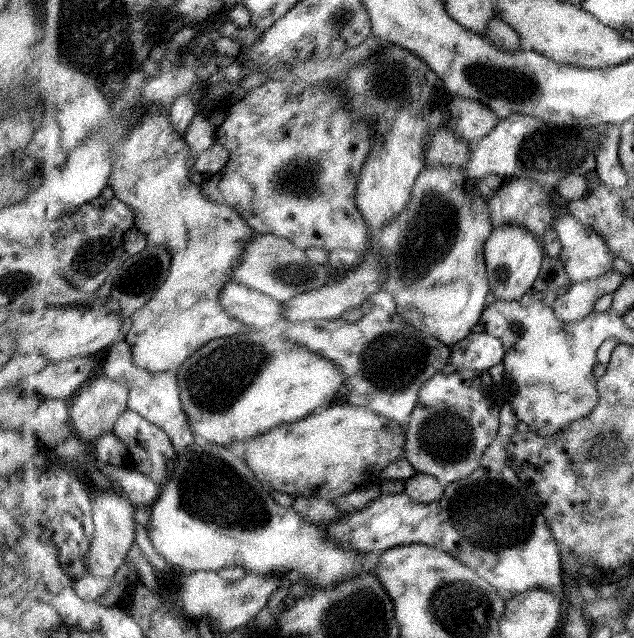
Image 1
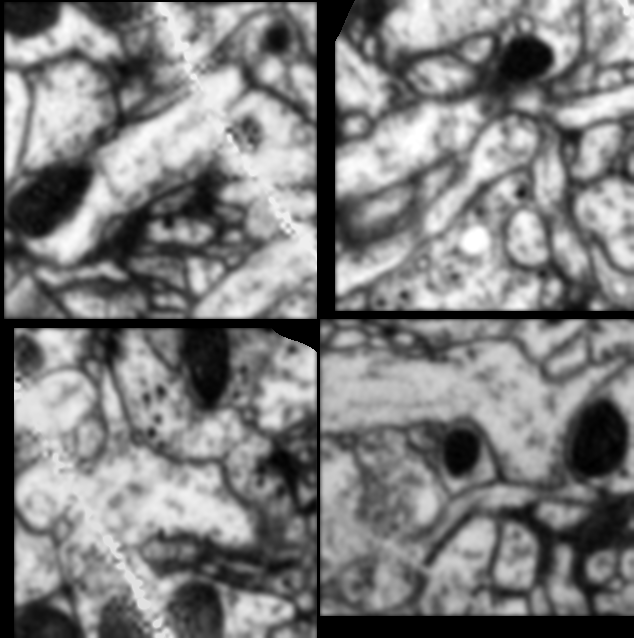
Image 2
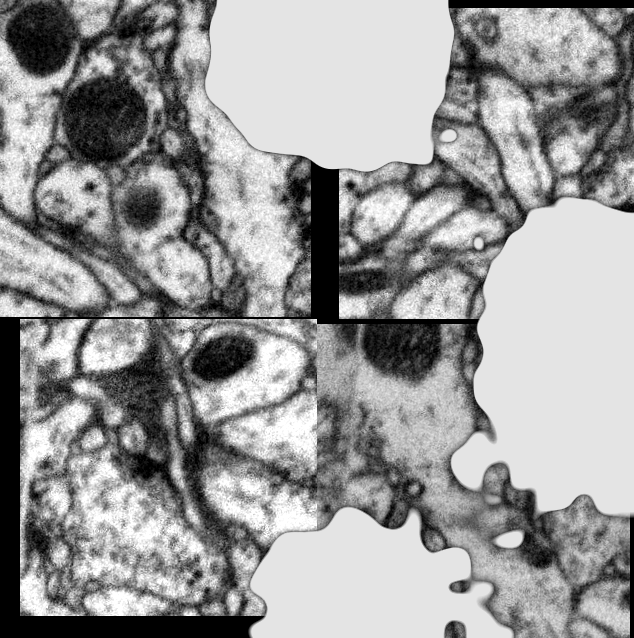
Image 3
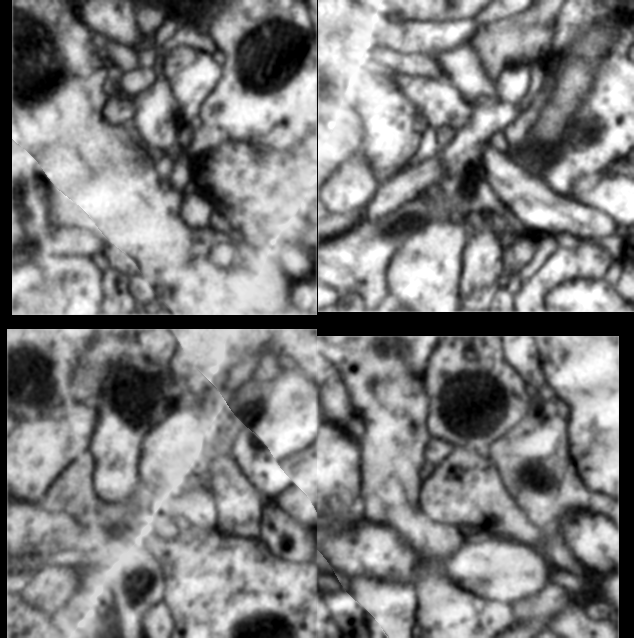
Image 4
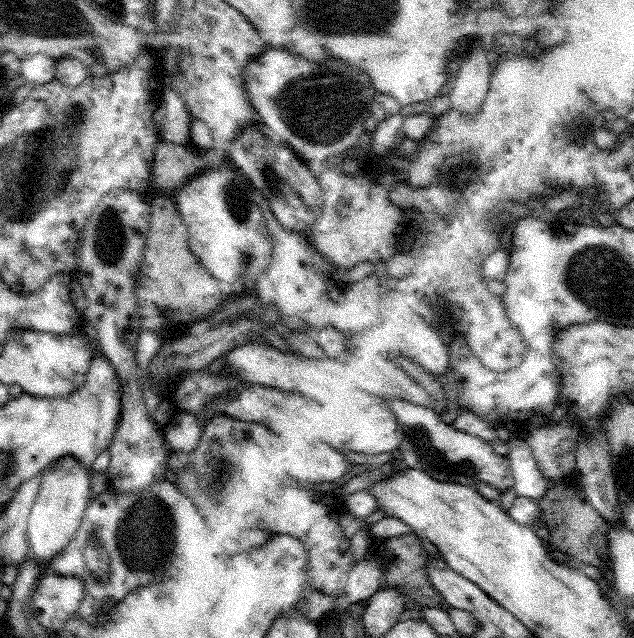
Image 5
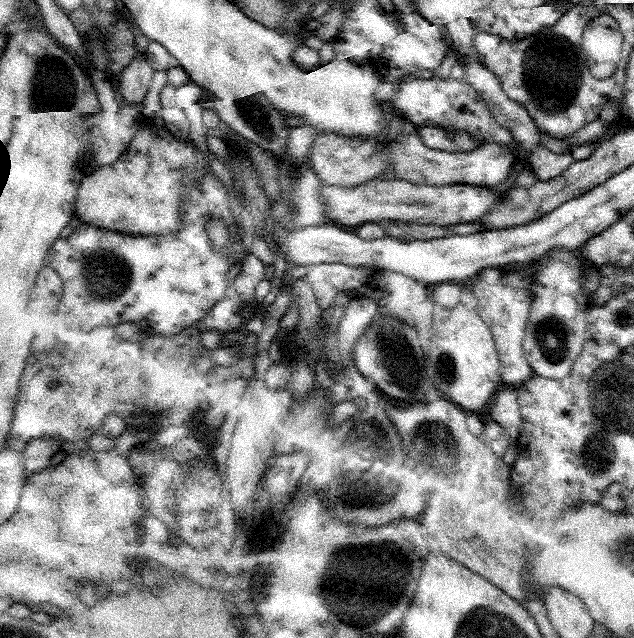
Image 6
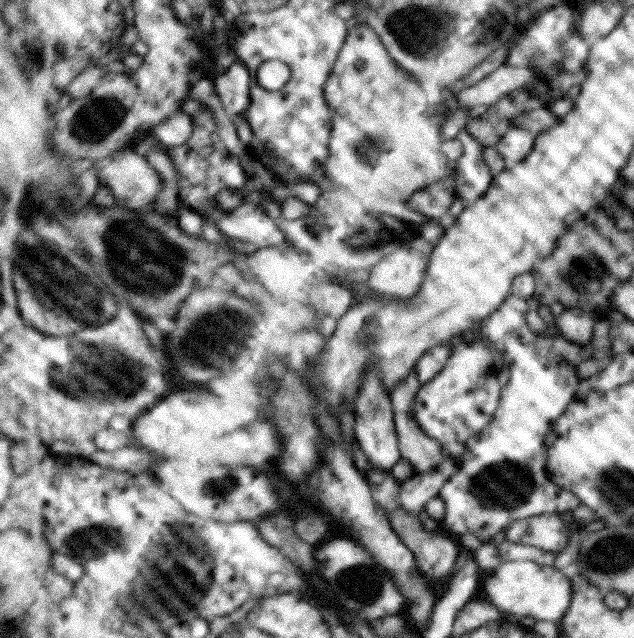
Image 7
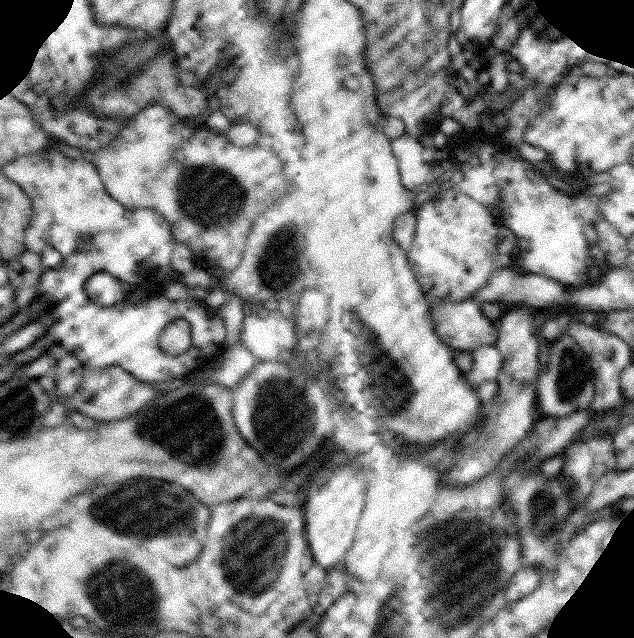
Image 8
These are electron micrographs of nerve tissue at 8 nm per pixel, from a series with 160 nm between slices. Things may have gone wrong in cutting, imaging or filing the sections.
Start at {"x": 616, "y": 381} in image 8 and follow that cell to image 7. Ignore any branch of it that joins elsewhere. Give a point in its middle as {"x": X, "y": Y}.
{"x": 503, "y": 479}

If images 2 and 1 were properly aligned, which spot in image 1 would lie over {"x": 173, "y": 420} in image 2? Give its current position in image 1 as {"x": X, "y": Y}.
{"x": 633, "y": 393}

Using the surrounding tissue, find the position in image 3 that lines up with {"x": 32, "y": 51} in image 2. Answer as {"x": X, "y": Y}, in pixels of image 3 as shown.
{"x": 0, "y": 70}

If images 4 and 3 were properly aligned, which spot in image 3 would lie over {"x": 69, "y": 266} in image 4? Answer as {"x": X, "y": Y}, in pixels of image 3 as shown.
{"x": 367, "y": 494}

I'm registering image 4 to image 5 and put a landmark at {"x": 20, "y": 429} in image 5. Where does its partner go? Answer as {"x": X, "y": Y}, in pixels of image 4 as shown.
{"x": 449, "y": 621}

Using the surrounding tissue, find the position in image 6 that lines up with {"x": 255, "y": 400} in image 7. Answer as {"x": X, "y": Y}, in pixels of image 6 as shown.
{"x": 460, "y": 322}

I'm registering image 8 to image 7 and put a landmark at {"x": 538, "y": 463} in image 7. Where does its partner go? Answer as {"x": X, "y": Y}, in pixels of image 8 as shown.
{"x": 551, "y": 191}

